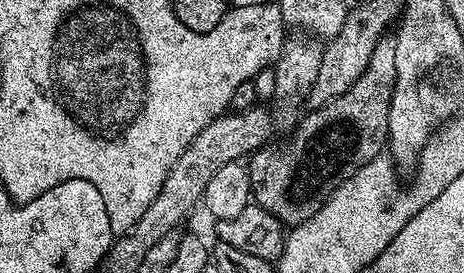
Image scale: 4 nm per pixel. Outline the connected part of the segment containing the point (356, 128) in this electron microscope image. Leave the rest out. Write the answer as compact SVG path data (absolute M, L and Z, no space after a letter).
M385 39L374 51L370 63L364 74L342 95L324 105L315 106L312 114L301 123L292 142L285 149L272 149L265 147L251 154L247 162L248 174L252 180L252 195L255 204L266 211L270 211L285 226L295 227L310 219L324 206L325 199L333 193L339 185L346 183L354 171L358 171L366 163L381 156L385 152L388 140L388 120L390 119L390 103L394 95L396 82L396 68L394 67L395 40Z

